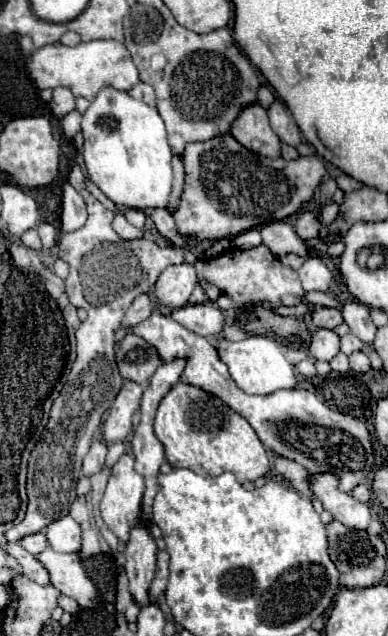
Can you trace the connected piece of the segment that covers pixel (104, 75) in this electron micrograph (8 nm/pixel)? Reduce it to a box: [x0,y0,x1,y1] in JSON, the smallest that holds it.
[28,40,140,100]

